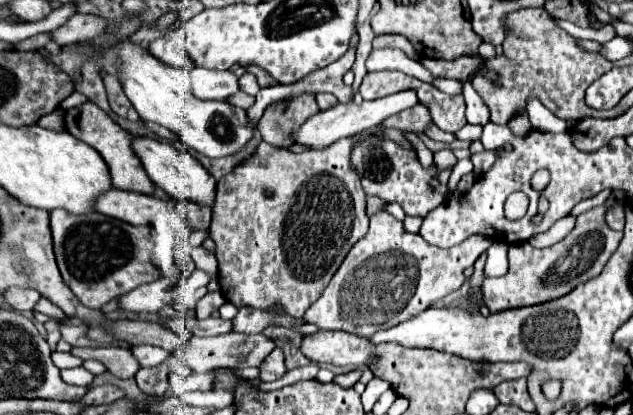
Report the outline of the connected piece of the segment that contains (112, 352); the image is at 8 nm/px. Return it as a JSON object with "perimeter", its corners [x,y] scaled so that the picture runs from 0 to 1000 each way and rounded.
{"perimeter":[[[161,834],[161,839],[114,839],[111,843],[117,858],[139,867],[139,863],[152,863],[152,867],[164,867],[164,882],[174,901],[180,901],[183,911],[212,911],[212,901],[221,892],[215,863],[209,858],[205,839],[193,839],[193,834]]]}

